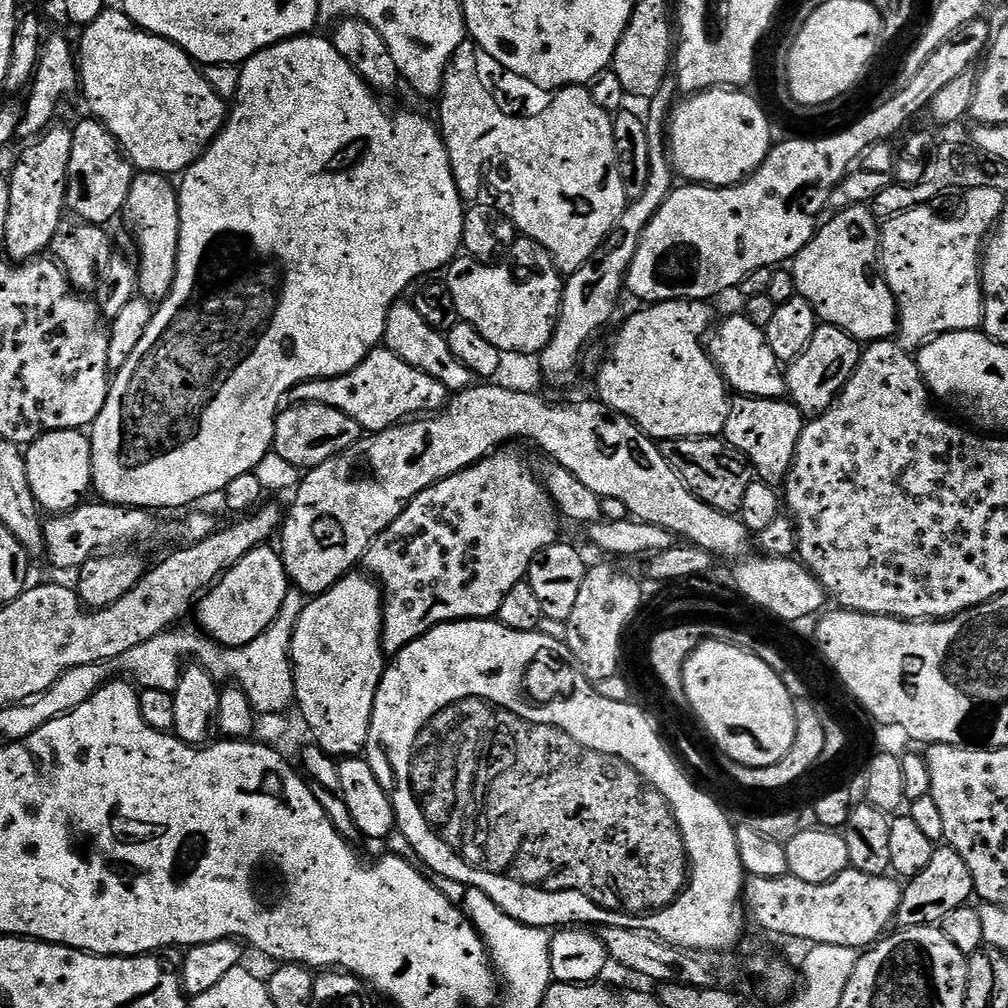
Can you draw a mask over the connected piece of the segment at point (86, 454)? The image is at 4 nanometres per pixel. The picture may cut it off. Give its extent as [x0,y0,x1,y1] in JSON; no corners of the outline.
[24,430,92,514]

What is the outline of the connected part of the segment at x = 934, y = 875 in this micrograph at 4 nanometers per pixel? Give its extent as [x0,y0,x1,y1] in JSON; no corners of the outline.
[895,847,973,928]

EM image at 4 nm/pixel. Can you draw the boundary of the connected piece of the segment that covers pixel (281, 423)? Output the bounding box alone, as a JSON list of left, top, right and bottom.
[274,403,362,470]

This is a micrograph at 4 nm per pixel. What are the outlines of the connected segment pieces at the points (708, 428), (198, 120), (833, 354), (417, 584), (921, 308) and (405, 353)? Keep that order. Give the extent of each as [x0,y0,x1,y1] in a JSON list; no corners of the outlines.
[[596,300,730,442],[78,10,230,174],[787,323,861,418],[362,446,558,653],[879,186,1006,353],[383,302,473,394]]

